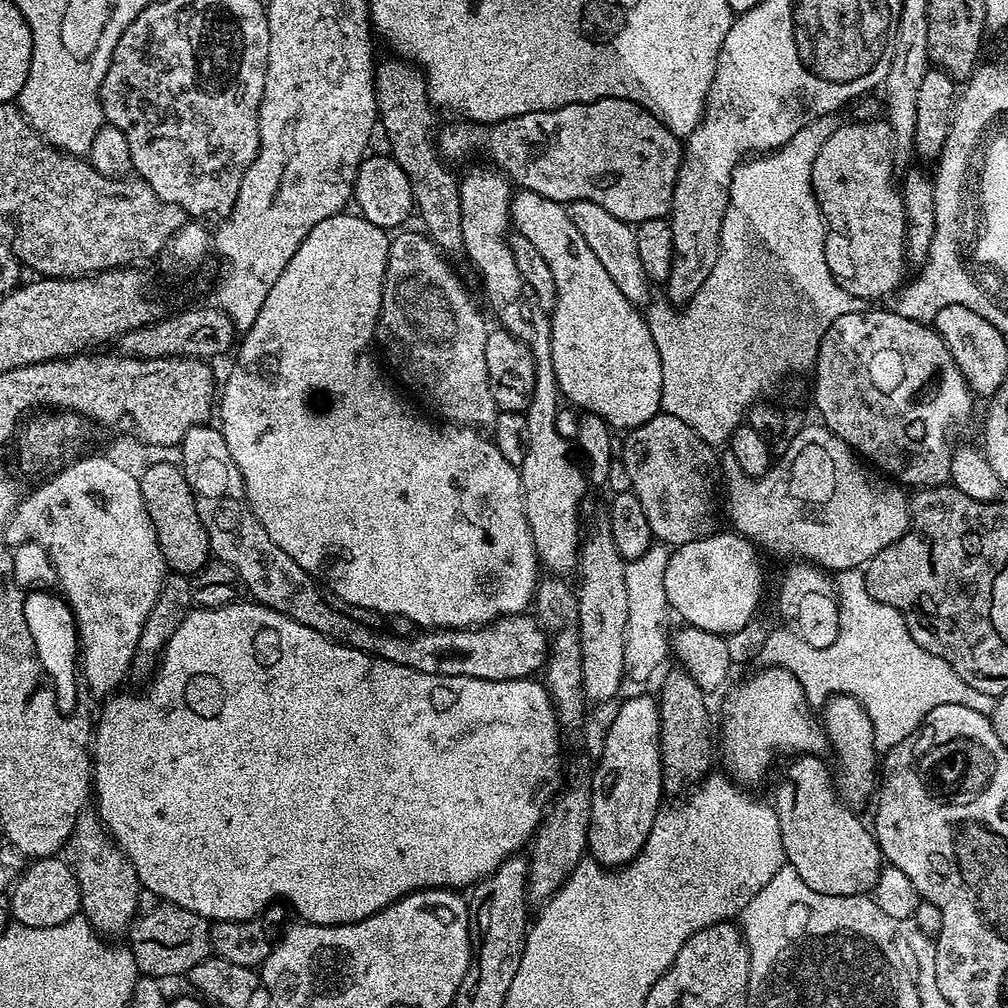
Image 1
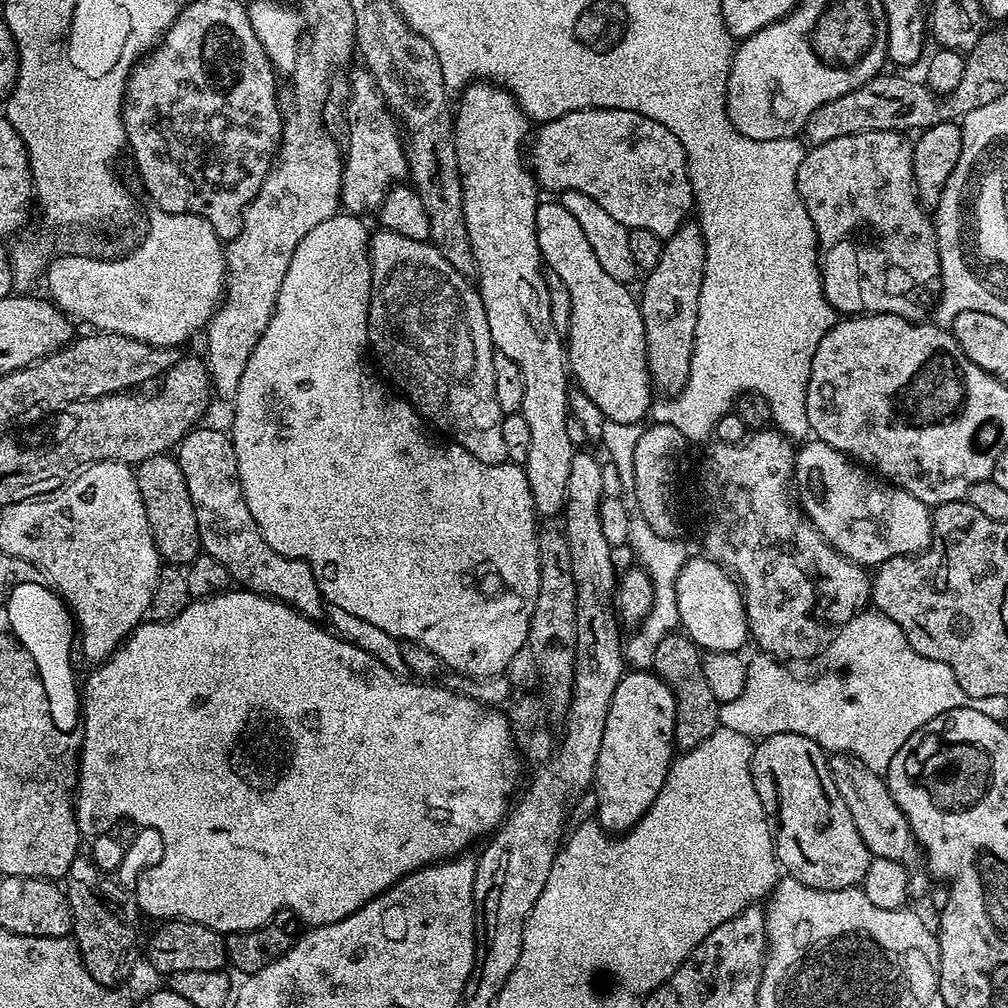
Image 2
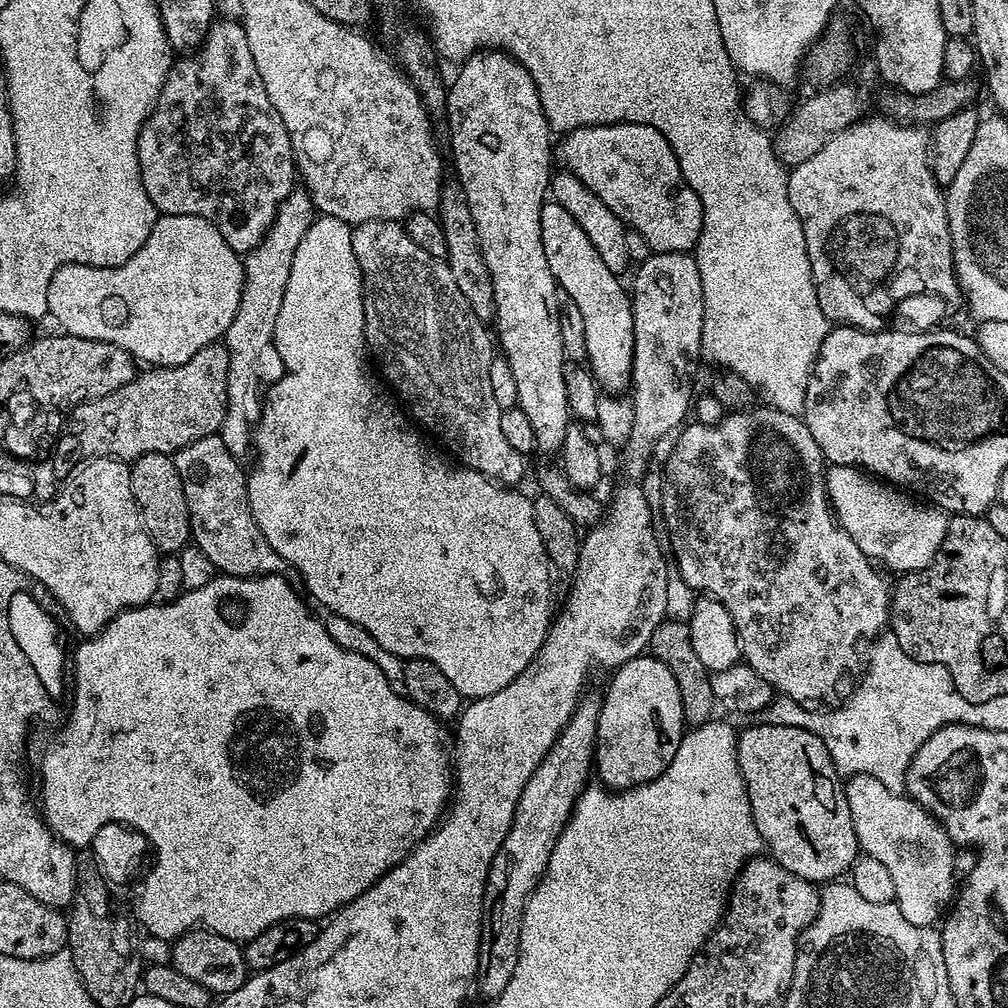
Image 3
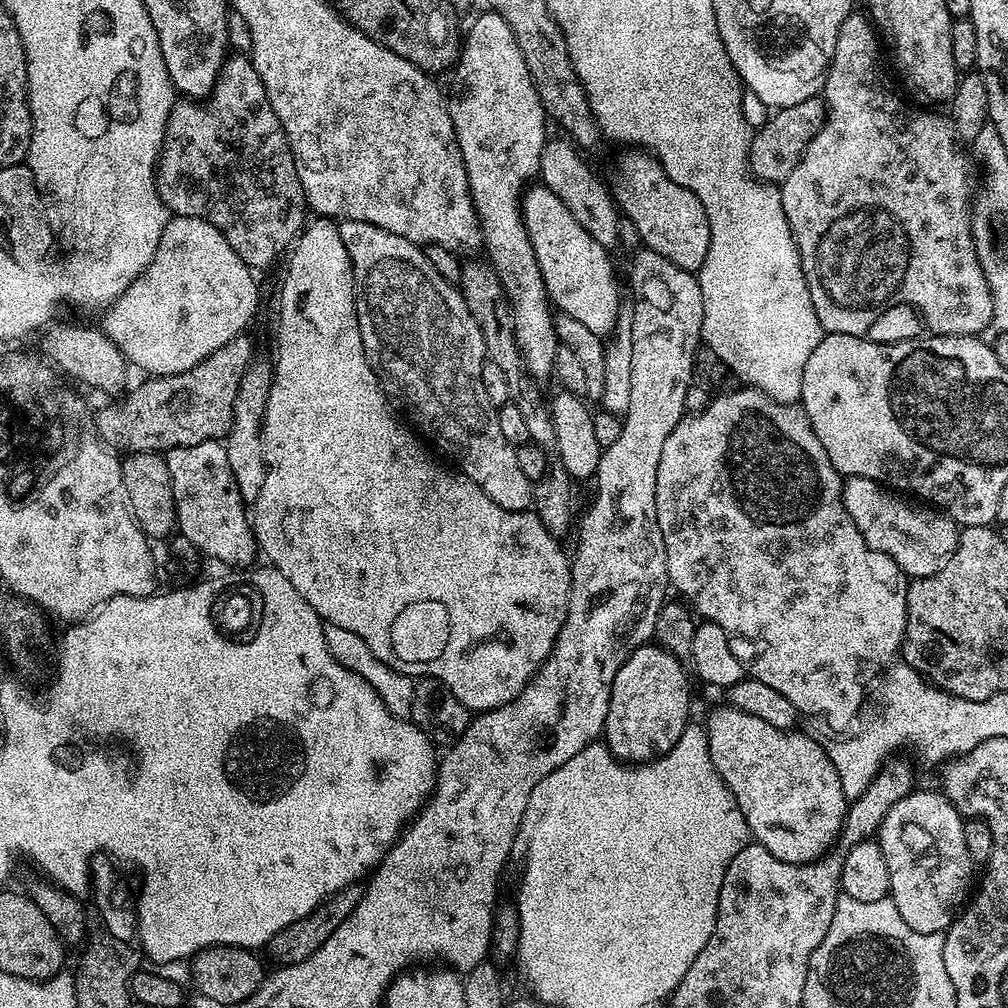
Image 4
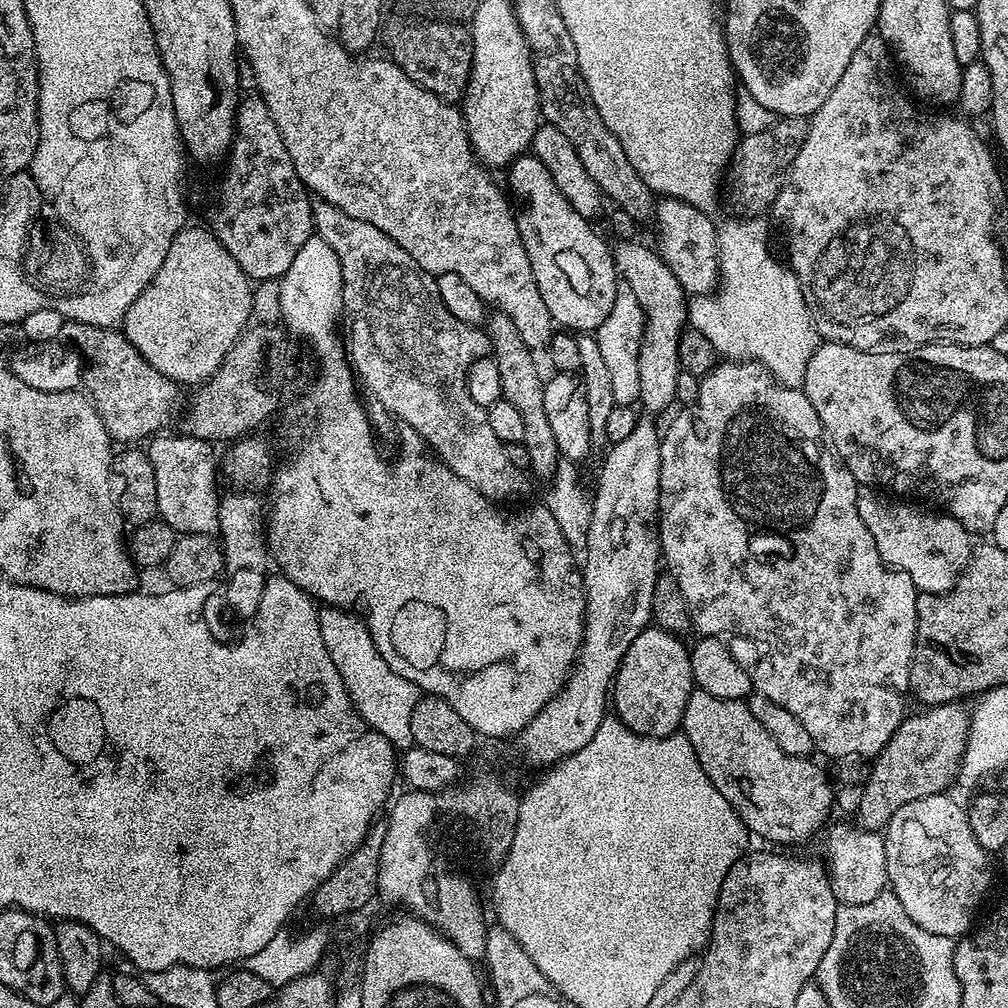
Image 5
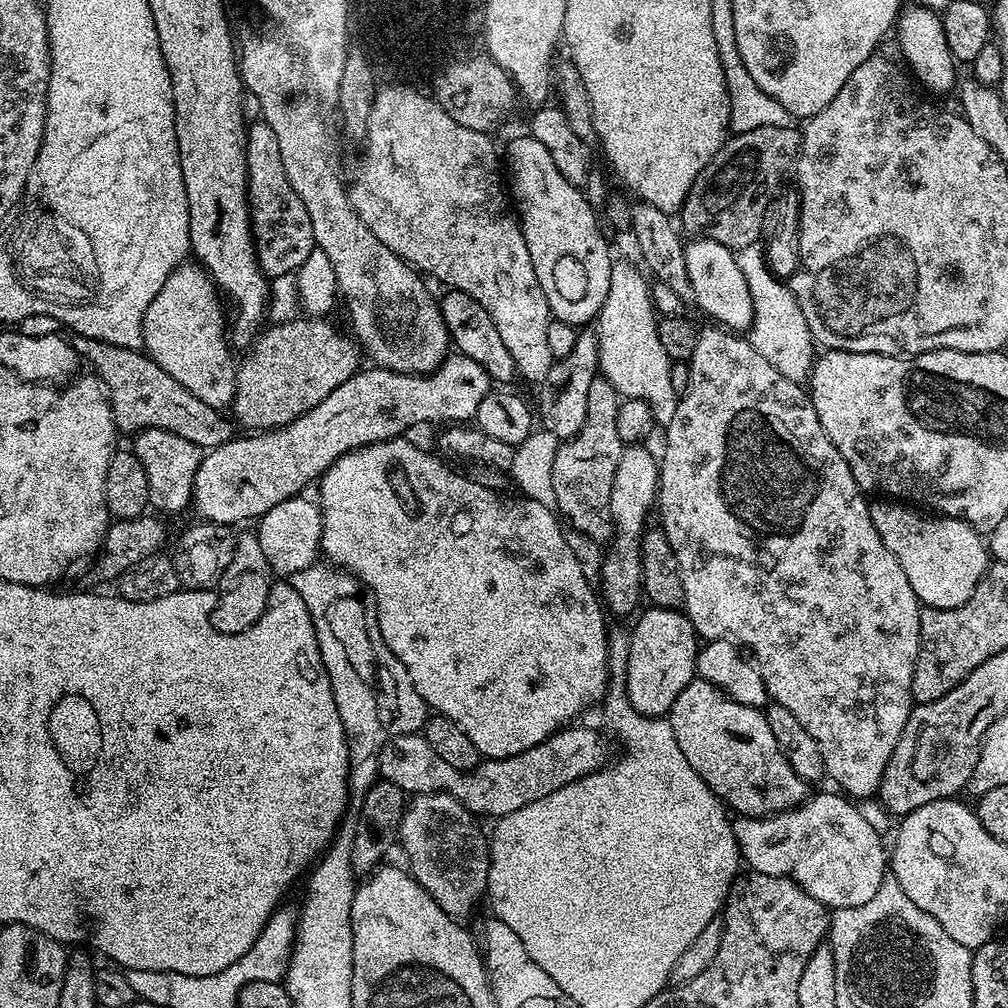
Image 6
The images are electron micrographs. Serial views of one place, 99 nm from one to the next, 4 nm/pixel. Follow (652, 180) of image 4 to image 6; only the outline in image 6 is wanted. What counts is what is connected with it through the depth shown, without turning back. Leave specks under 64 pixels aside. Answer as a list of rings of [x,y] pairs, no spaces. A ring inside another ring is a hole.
[[[692,238],[684,245],[686,274],[690,274],[692,300],[708,316],[713,316],[717,325],[729,330],[747,330],[752,326],[754,306],[750,298],[750,286],[746,286],[746,274],[738,266],[736,252],[722,246],[722,242]]]

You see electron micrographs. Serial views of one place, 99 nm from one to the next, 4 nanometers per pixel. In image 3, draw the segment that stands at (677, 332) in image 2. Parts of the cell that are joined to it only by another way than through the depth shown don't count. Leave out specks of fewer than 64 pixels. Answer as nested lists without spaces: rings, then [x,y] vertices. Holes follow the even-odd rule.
[[[657,252],[639,261],[637,268],[640,269],[632,280],[632,288],[630,284],[634,318],[630,385],[632,433],[622,448],[624,468],[632,476],[642,475],[648,468],[652,447],[667,432],[675,433],[689,419],[694,404],[692,383],[696,380],[696,367],[702,361],[704,347],[704,291],[695,255]]]

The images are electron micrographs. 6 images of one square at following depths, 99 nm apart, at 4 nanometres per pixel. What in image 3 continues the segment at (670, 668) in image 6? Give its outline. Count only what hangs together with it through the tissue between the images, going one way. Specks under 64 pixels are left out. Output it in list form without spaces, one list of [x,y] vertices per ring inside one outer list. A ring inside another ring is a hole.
[[[641,654],[611,673],[612,681],[602,692],[594,749],[594,772],[603,787],[613,790],[637,788],[650,782],[674,762],[686,725],[678,682],[658,658]]]

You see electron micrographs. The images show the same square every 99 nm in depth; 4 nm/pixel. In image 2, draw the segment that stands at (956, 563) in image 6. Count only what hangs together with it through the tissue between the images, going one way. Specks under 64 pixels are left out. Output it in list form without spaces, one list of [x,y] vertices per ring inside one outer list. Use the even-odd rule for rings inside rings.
[[[812,438],[796,448],[792,479],[801,512],[827,544],[856,564],[878,566],[890,558],[914,556],[932,541],[929,505],[842,455],[834,446],[826,446],[826,442]]]

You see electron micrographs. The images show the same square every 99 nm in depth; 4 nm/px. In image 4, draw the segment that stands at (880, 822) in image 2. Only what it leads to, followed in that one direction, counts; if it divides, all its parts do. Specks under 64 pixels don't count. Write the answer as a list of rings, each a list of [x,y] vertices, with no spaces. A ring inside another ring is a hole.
[[[914,790],[886,814],[878,833],[878,843],[886,858],[886,870],[890,870],[890,898],[894,906],[898,906],[898,914],[902,914],[902,922],[906,922],[910,930],[918,930],[922,934],[943,933],[956,919],[957,909],[969,899],[968,887],[972,884],[974,865],[970,858],[970,850],[966,850],[964,822],[965,817],[961,816],[958,809],[940,790]]]

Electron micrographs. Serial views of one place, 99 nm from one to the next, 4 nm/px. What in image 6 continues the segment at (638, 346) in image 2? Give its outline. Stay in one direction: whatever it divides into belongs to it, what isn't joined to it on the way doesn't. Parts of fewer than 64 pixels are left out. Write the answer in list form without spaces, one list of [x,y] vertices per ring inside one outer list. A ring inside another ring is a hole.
[[[531,134],[516,136],[509,142],[506,172],[512,175],[510,196],[526,238],[526,250],[530,250],[530,262],[534,262],[534,274],[538,274],[538,282],[546,294],[549,313],[567,324],[591,325],[606,302],[606,294],[610,290],[610,270],[614,263],[614,256],[608,253],[608,244],[604,241],[605,229],[598,223],[598,213],[591,209],[583,191],[564,178],[558,166],[554,166],[554,158],[550,158],[546,146],[542,146],[542,142]]]

